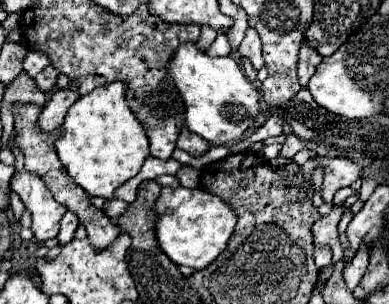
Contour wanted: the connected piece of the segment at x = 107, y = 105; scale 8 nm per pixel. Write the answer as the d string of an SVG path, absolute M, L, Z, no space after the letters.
M112 81L108 87L100 85L82 95L66 113L62 133L54 143L68 175L88 195L112 199L114 189L132 179L148 157L148 137L126 103L126 91L126 83Z

